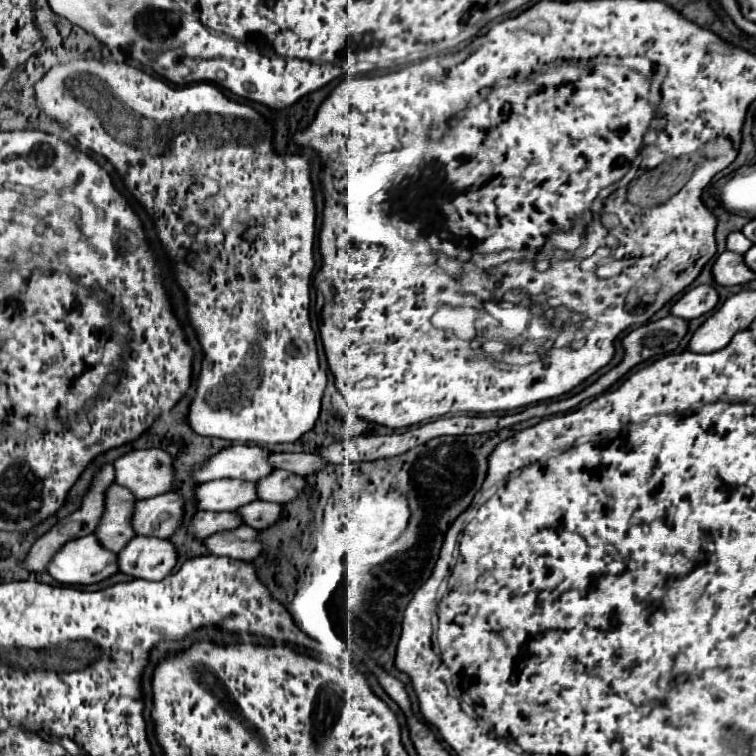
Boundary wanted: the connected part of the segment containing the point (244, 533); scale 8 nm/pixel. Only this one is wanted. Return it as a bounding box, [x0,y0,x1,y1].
[204,526,262,560]

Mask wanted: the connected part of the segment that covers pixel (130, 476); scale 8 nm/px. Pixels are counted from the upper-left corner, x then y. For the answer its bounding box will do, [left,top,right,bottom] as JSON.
[114,450,172,500]

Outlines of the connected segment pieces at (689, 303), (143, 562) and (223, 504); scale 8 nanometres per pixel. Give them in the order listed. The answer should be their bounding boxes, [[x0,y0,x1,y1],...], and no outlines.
[[670,286,718,320],[118,536,176,580],[194,480,254,510]]

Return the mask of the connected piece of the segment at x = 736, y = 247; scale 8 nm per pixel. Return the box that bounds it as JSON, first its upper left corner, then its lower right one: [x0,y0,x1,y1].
[726,232,752,254]

